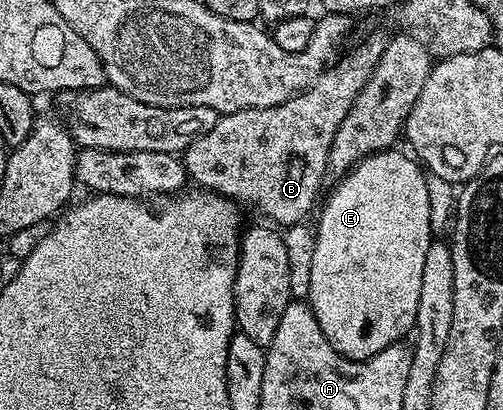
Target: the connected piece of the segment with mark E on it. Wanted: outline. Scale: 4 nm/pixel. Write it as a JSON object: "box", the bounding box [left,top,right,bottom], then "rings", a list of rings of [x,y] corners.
{"box":[307,148,435,362],"rings":[[[397,148],[381,150],[377,154],[372,154],[370,158],[364,158],[358,166],[344,175],[338,181],[341,183],[334,188],[333,195],[329,199],[327,199],[328,197],[324,199],[324,202],[326,201],[325,207],[323,207],[324,202],[320,207],[320,210],[322,209],[321,219],[318,220],[317,226],[315,225],[316,238],[314,240],[314,255],[311,259],[310,288],[307,301],[313,310],[319,328],[323,328],[323,336],[327,336],[327,344],[331,344],[331,348],[344,358],[350,358],[356,362],[362,362],[383,352],[383,348],[402,341],[406,337],[404,334],[408,335],[414,329],[415,312],[419,308],[419,280],[423,280],[423,259],[427,256],[429,243],[435,238],[431,224],[431,209],[428,203],[426,171],[408,153],[405,153],[406,155],[400,154],[399,151],[400,149]]]}

